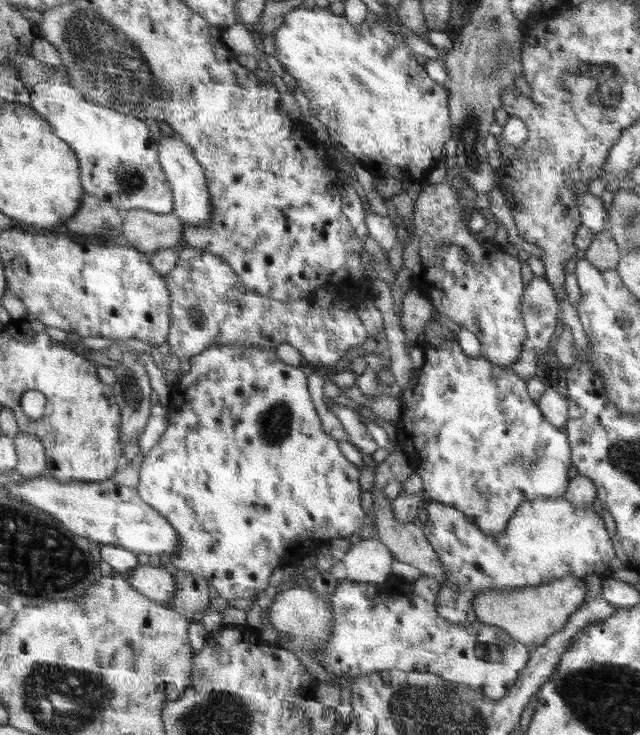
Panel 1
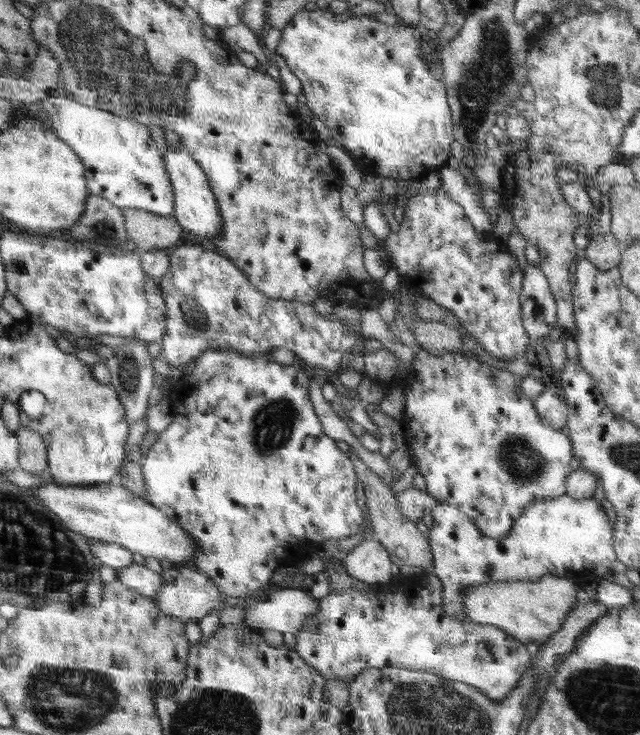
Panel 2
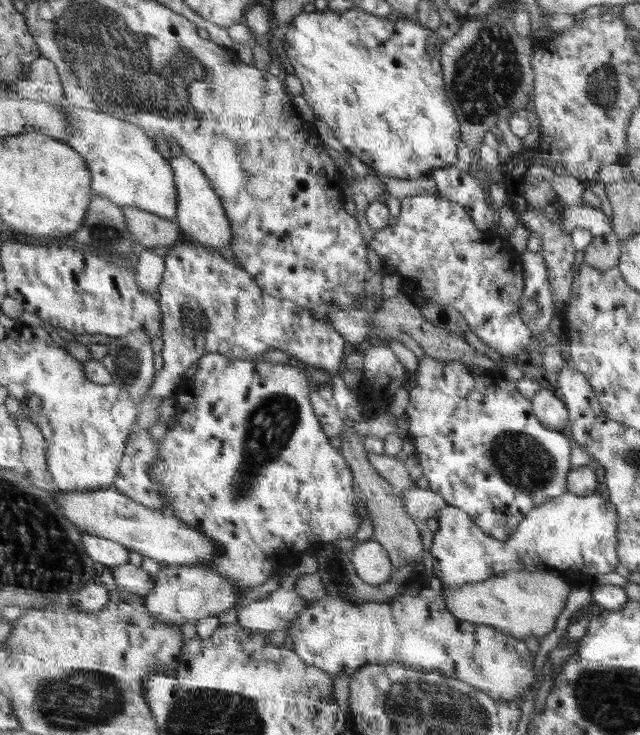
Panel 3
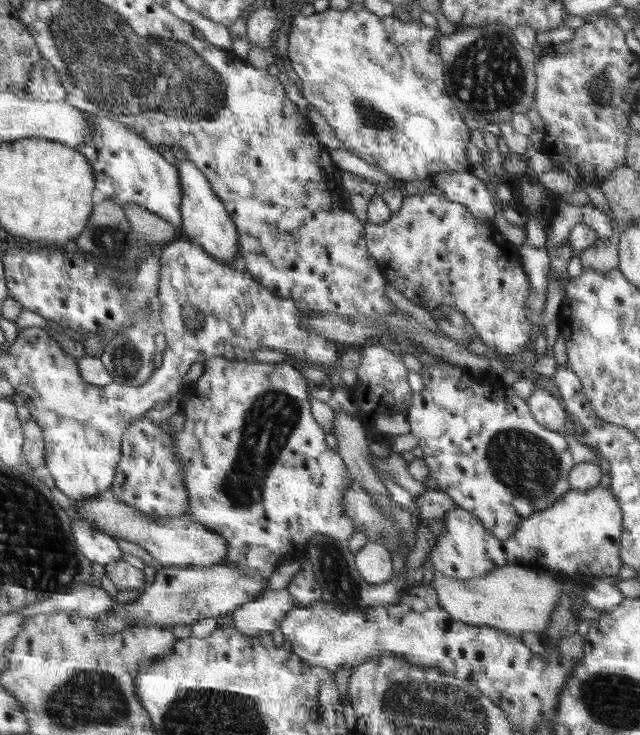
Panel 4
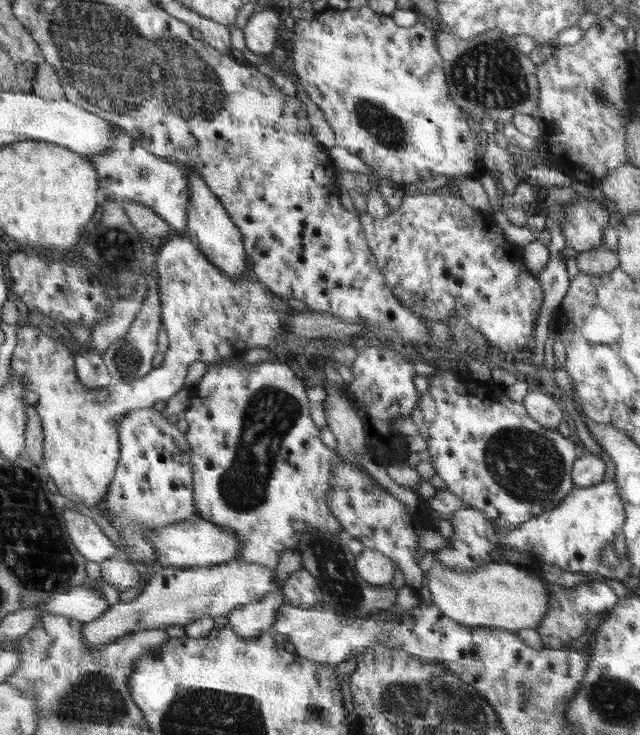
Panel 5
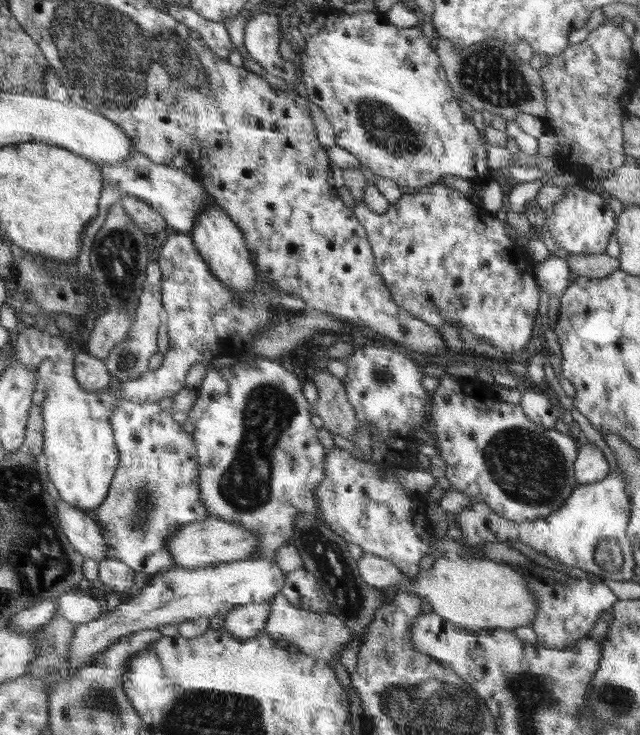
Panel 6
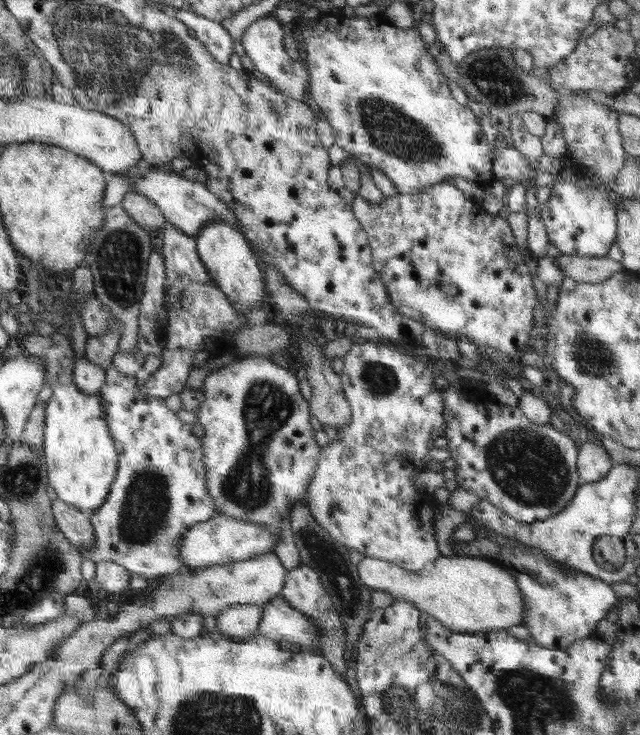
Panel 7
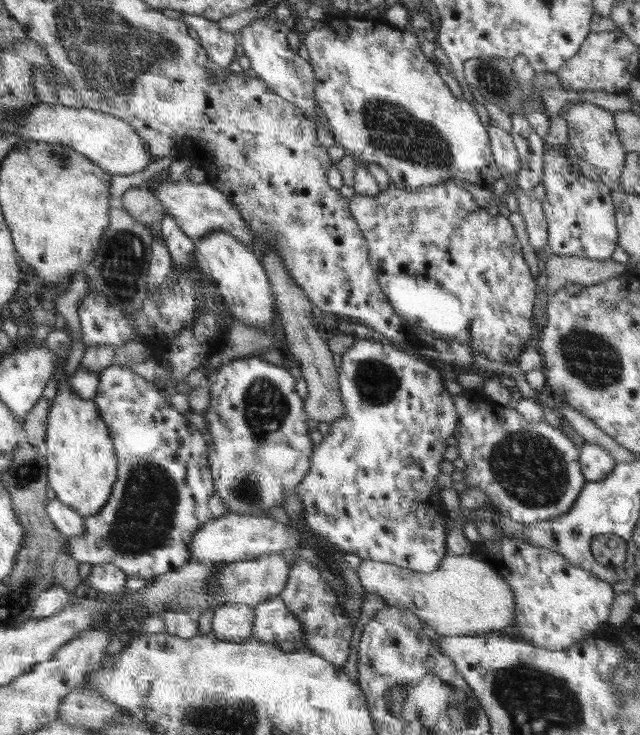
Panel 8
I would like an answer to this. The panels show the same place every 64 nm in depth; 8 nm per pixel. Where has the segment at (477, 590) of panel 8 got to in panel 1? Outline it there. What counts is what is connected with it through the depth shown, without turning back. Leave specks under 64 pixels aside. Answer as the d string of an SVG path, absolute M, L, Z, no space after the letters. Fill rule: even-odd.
M378 538L352 544L342 558L348 581L384 583L392 574L393 556ZM564 577L543 586L522 586L511 590L490 590L475 594L471 608L475 618L486 625L507 630L508 634L525 646L543 646L552 634L560 633L572 614L581 608L587 598L583 578Z

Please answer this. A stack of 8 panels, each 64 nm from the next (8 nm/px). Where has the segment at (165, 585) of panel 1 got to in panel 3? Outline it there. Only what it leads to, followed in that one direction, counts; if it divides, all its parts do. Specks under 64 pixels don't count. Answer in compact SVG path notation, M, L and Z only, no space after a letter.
M130 562L122 565L112 565L108 570L110 570L118 589L145 598L153 588L154 578L150 577L142 567L132 565Z

